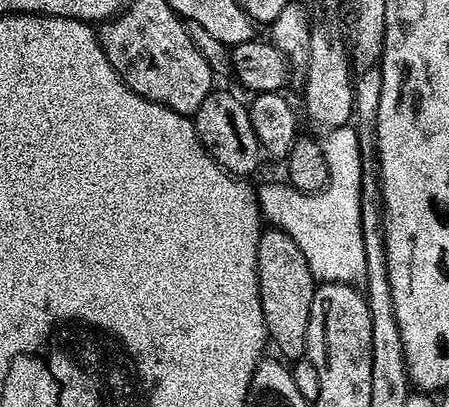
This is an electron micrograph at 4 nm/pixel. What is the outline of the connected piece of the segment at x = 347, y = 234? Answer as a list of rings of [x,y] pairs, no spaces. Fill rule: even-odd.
[[[355,126],[339,127],[323,136],[322,144],[329,170],[328,183],[320,191],[304,194],[287,182],[264,183],[258,187],[260,214],[271,226],[294,237],[302,249],[310,273],[320,283],[345,283],[363,288],[366,281],[366,257],[360,234],[360,144]]]

